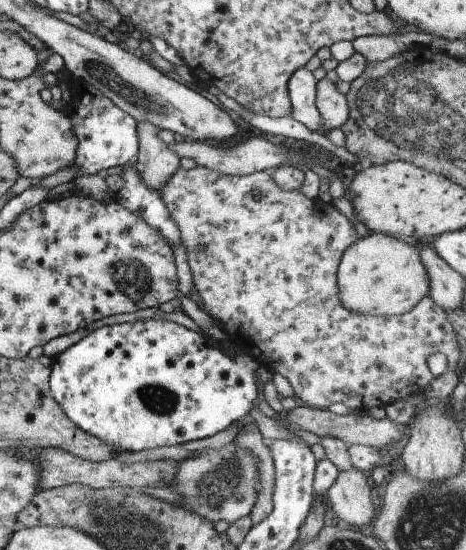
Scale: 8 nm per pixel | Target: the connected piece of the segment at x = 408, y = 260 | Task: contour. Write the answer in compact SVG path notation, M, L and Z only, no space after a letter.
M368 233L351 245L338 266L339 298L351 312L397 316L411 312L430 293L430 278L415 241Z

